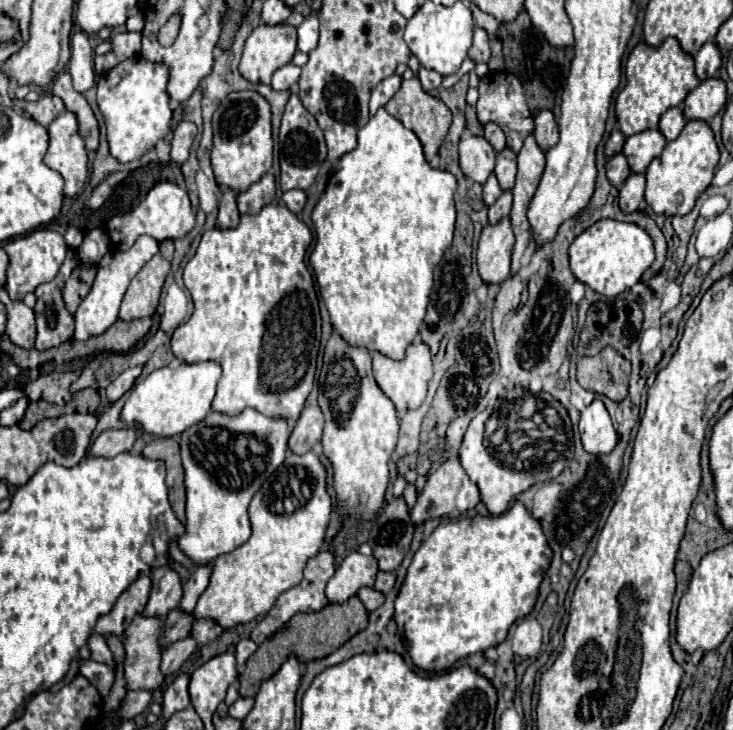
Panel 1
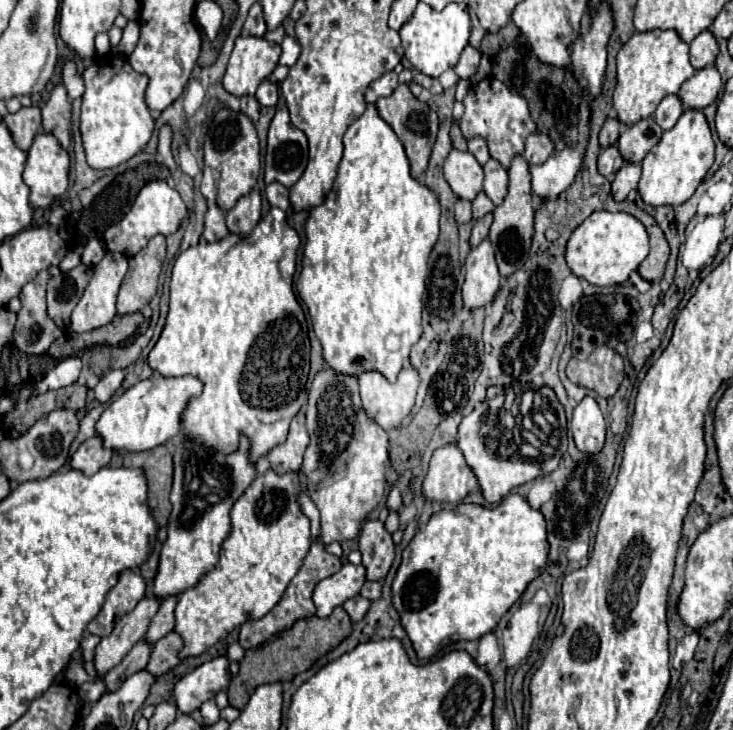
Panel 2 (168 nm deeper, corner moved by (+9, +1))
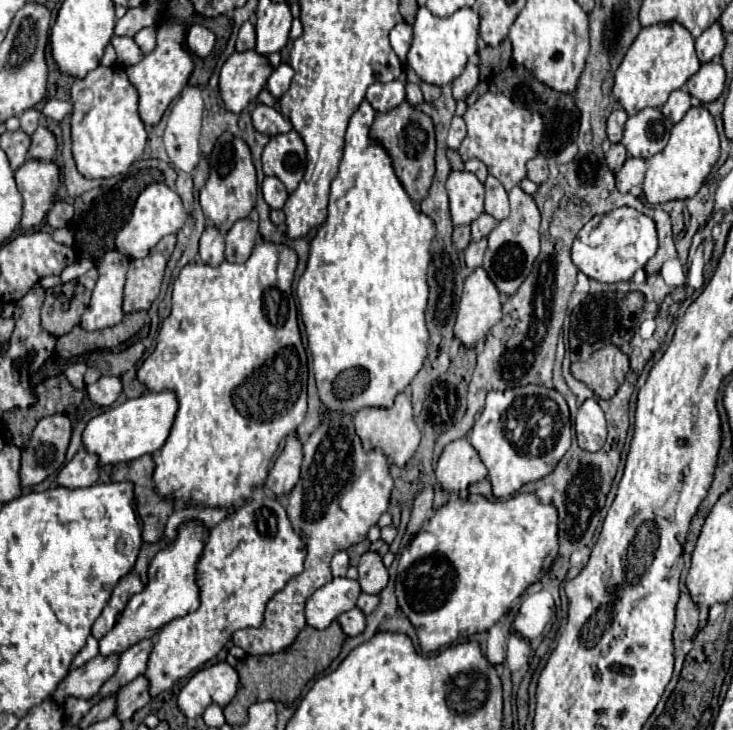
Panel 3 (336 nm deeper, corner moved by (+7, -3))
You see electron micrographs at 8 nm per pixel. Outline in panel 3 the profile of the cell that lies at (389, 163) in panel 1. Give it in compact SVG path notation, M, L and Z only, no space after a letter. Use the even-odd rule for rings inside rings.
M365 100L351 116L337 178L331 182L329 216L311 240L307 270L297 284L299 312L313 352L319 398L325 408L357 412L363 406L389 406L423 366L429 332L425 326L429 288L427 269L435 222L411 200L393 170L389 152L371 138L375 110Z

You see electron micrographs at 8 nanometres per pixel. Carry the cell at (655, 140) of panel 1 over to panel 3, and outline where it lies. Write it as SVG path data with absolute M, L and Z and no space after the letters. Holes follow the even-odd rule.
M645 108L627 120L621 144L627 148L629 156L651 158L665 148L669 132L671 124L665 120L661 110Z

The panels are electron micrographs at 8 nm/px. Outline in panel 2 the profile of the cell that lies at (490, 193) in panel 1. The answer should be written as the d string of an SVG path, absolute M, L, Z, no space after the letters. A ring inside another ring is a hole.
M479 192L477 198L473 200L473 218L479 220L479 218L483 218L485 214L489 214L489 212L493 212L493 210L495 210L495 204L487 198L485 192Z

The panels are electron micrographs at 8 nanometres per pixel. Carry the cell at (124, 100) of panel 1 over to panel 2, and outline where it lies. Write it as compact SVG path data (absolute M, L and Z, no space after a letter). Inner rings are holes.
M117 54L97 56L81 76L85 80L85 94L79 130L87 164L95 170L115 168L139 154L151 138L155 120L145 104L145 88L149 78L135 72L129 62Z

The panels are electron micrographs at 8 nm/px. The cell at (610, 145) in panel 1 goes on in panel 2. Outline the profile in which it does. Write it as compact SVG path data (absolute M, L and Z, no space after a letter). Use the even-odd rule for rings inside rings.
M607 118L601 132L599 132L599 142L601 142L601 148L609 148L617 142L621 134L621 122L617 118Z

